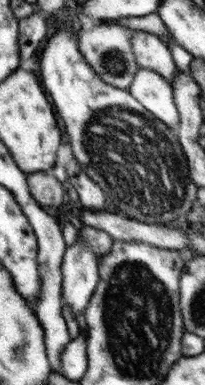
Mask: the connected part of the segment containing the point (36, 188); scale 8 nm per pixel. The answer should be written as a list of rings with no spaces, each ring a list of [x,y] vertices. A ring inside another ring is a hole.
[[[51,171],[28,174],[27,185],[33,199],[41,206],[58,206],[67,199],[67,185],[59,182]]]

